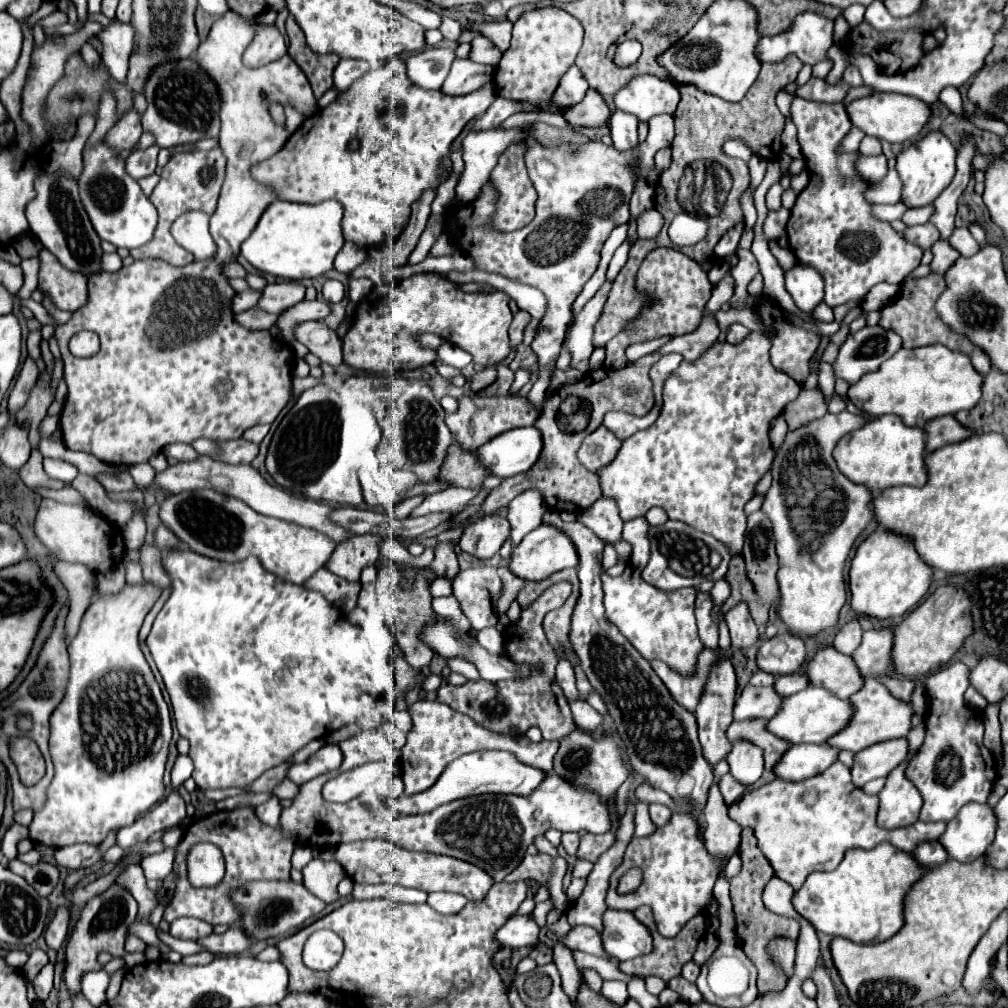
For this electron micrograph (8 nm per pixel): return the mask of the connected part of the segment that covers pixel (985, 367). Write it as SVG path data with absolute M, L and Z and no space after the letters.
M930 272L928 276L922 278L910 278L906 282L900 284L900 292L896 296L896 300L892 300L890 304L880 308L880 322L878 326L882 326L884 330L892 330L902 338L902 346L904 348L918 348L918 346L930 346L930 344L944 344L950 350L958 350L962 354L966 354L972 362L972 366L976 368L976 372L980 372L982 376L990 372L990 358L984 356L984 352L980 352L978 346L966 346L964 336L956 336L948 326L944 326L934 310L934 302L936 298L944 292L944 278L936 272Z

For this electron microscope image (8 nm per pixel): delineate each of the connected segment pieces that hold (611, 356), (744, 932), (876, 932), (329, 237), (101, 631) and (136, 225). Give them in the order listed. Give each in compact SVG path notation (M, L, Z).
M652 250L642 266L636 272L636 290L650 298L650 304L632 320L632 328L622 330L606 344L606 362L608 368L624 368L628 364L626 348L636 342L654 340L660 336L680 336L694 332L702 320L702 312L712 294L712 284L706 276L706 270L696 264L692 258L676 250Z
M750 828L742 830L742 842L740 842L740 858L742 858L742 870L730 880L730 898L734 904L736 914L736 938L740 940L740 946L744 948L744 954L756 964L758 968L758 992L778 992L784 988L784 974L780 968L776 968L766 954L766 946L772 938L788 936L798 938L800 934L800 922L796 918L782 918L774 912L768 912L768 908L762 904L762 890L766 882L774 876L774 870L770 868L770 862L764 858L764 854L756 846L756 838Z
M888 842L872 850L848 850L840 866L832 872L812 872L800 890L794 892L792 904L816 932L842 936L856 944L878 944L892 938L904 924L902 908L908 888L922 876L920 864Z
M326 200L320 204L298 204L298 202L272 202L264 214L260 216L252 234L242 242L242 256L260 272L274 274L286 280L302 280L302 278L316 278L330 270L334 270L334 258L344 244L342 236L342 208L338 200Z
M148 582L124 584L116 594L96 598L82 616L80 630L68 644L70 680L66 696L50 718L50 756L54 762L54 778L48 786L48 800L40 812L34 812L30 824L30 840L54 848L88 842L100 844L112 828L132 824L140 814L148 812L164 798L164 764L172 738L172 720L160 686L140 650L138 632L144 616L160 598L162 588Z
M104 142L84 152L84 172L78 180L78 186L82 204L102 240L112 242L116 248L124 246L128 250L140 248L152 240L158 220L156 208L144 196L138 182L126 174L124 160L120 160L118 154Z

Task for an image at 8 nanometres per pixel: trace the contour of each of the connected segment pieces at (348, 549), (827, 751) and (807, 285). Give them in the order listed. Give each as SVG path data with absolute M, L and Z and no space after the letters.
M354 536L352 540L346 540L344 544L338 544L332 556L326 562L326 568L332 570L336 576L342 576L344 580L356 582L360 578L362 568L368 562L376 562L380 552L380 542L384 536Z
M794 744L776 762L774 774L780 780L798 782L824 772L836 762L838 750L828 744Z
M796 260L794 266L784 272L784 278L784 286L800 310L812 312L822 302L824 278L820 272L816 272L816 268L800 264L800 260Z

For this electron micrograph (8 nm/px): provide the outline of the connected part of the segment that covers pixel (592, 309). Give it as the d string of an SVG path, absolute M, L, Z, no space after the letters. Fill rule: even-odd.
M606 280L602 284L602 288L596 292L596 296L576 316L574 326L572 326L570 334L568 334L566 348L572 354L572 362L570 364L574 364L582 372L588 372L588 360L590 360L590 354L594 350L594 346L592 346L592 328L594 328L594 322L602 314L602 308L604 308L604 302L608 298L610 288L612 288L612 282Z

